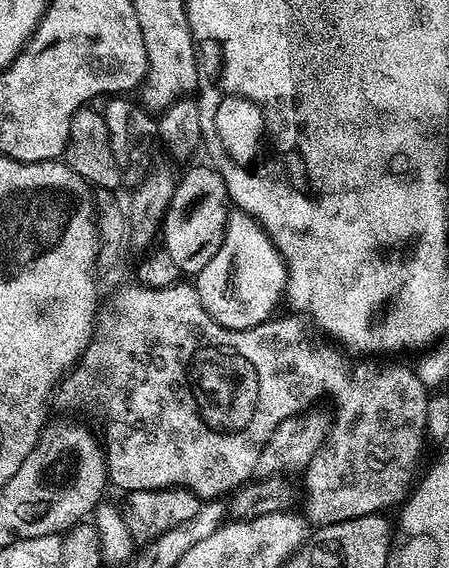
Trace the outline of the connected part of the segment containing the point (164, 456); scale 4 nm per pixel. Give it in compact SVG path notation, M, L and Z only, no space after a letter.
M177 283L161 289L145 289L135 287L122 294L116 301L116 310L112 318L99 326L94 340L88 344L92 348L92 361L104 361L108 365L108 381L112 381L112 409L102 413L104 420L104 435L102 434L102 446L107 454L108 481L128 493L134 491L150 491L151 489L188 489L193 495L201 499L220 499L247 485L253 480L255 464L262 454L262 449L267 440L273 435L275 428L283 420L290 419L296 414L303 414L313 408L319 397L333 397L336 400L336 418L331 418L330 428L324 444L320 446L313 458L310 459L307 468L302 473L304 478L304 493L302 489L302 505L304 501L304 513L307 524L312 527L323 527L353 521L359 517L365 517L371 513L379 514L388 511L391 505L399 506L407 498L414 488L412 476L416 473L416 464L420 461L420 443L425 442L424 427L426 425L427 403L430 398L430 390L424 386L422 379L418 379L415 368L406 369L402 365L384 365L381 368L368 365L356 373L356 381L348 374L348 365L344 362L343 352L335 353L332 349L314 349L308 337L304 334L304 327L295 316L284 317L281 321L269 319L252 329L227 329L222 327L200 305L200 297L191 284Z

